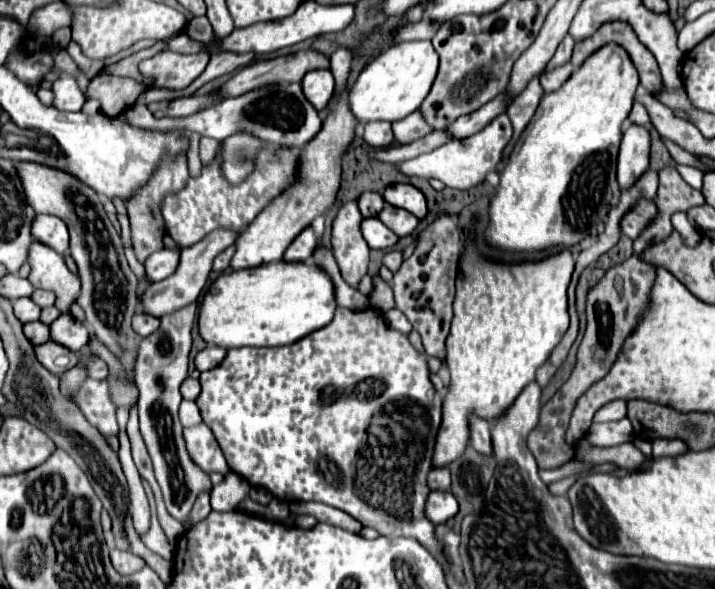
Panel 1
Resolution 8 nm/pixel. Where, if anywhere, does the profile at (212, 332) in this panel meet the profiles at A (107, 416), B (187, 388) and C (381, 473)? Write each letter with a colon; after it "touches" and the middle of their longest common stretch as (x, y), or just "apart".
A: apart
B: apart
C: touches (287, 344)

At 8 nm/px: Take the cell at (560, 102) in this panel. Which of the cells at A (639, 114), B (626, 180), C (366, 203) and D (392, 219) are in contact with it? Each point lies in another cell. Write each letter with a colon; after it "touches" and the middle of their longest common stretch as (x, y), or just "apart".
A: touches (631, 108)
B: touches (617, 158)
C: apart
D: apart

